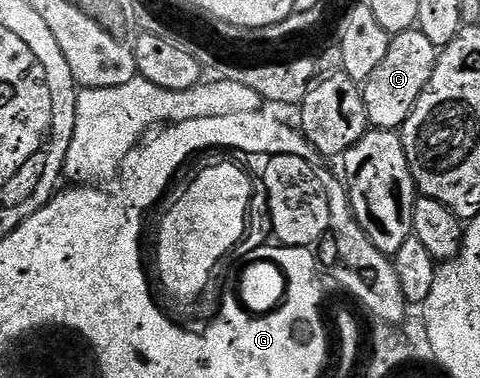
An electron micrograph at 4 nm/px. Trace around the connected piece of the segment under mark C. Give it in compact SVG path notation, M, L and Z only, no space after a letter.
M419 30L398 32L392 36L390 50L386 50L386 58L370 74L368 80L363 81L362 89L368 115L368 123L373 129L387 128L400 130L414 110L419 95L426 89L434 73L438 49L426 34Z

